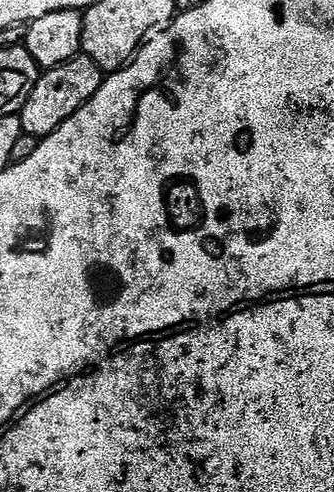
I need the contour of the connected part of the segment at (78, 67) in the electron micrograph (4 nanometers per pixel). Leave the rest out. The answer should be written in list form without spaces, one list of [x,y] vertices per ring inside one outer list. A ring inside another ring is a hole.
[[[83,53],[56,68],[42,70],[20,111],[23,134],[30,134],[33,138],[41,140],[56,132],[56,128],[60,128],[64,120],[84,108],[84,104],[88,104],[88,100],[92,100],[92,96],[100,92],[103,81],[104,71]]]

